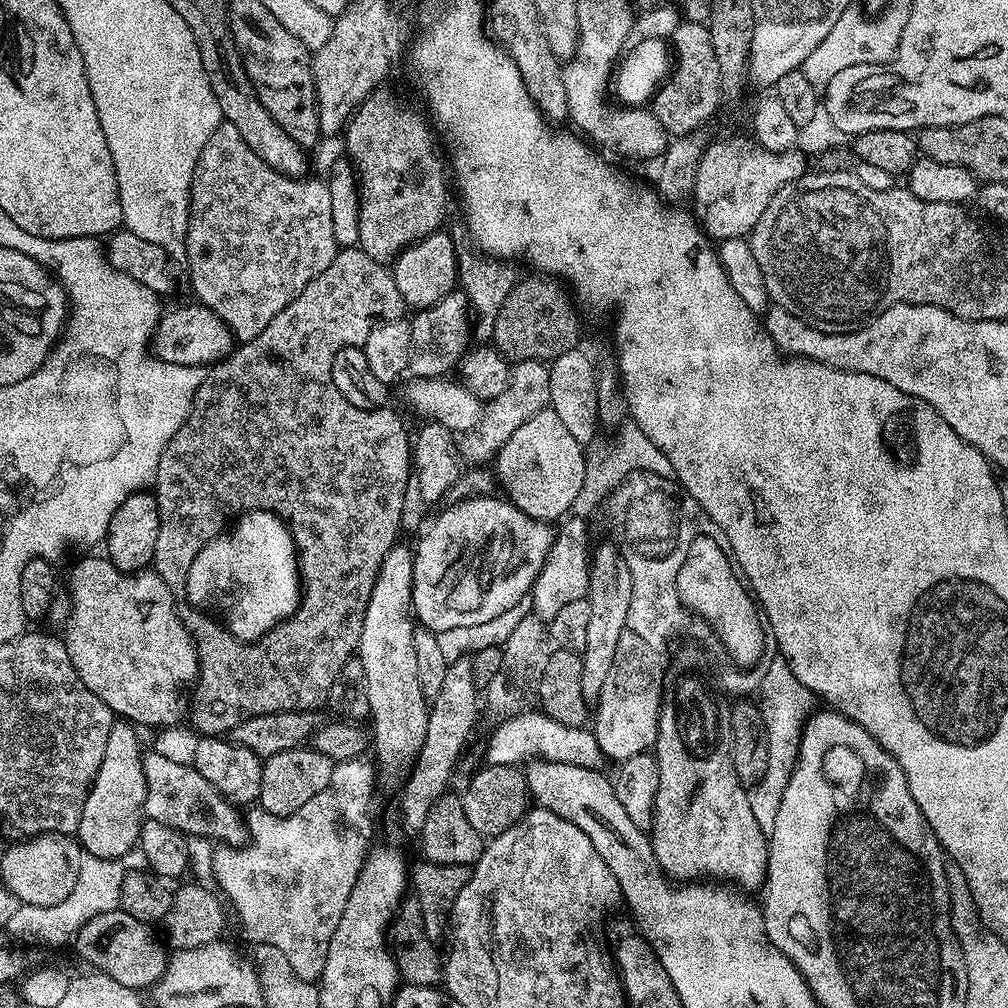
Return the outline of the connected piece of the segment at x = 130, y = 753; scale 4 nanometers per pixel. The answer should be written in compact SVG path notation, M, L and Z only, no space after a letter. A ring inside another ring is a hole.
M113 723L106 738L106 755L102 757L102 766L98 766L98 774L82 806L82 818L75 835L81 849L94 858L120 860L131 848L137 847L140 839L146 780L142 774L144 755L140 748L140 736L135 731L137 729L131 723Z

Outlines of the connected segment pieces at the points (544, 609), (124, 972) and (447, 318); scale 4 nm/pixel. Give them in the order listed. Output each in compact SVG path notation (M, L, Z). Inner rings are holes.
M572 514L560 524L561 528L555 529L546 562L542 566L538 578L532 584L531 611L545 622L552 620L554 614L558 614L558 610L562 610L562 606L587 597L590 544L588 548L588 528L584 524L587 524L585 517Z
M103 912L89 916L88 921L76 932L74 945L77 954L89 964L89 969L114 978L114 982L127 988L148 990L162 978L169 958L165 945L161 941L160 945L152 937L152 931L149 925L125 912Z
M454 290L450 294L446 294L446 298L442 298L442 302L429 308L419 309L413 316L416 317L411 317L410 320L412 329L410 330L408 372L412 376L422 378L447 377L451 373L448 371L451 368L453 371L459 365L461 356L469 347L470 305L468 296L463 290Z

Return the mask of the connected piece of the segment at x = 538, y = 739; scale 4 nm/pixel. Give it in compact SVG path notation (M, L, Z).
M539 710L524 711L517 711L501 719L504 721L489 734L483 758L487 763L520 766L529 758L539 758L595 769L601 767L600 763L605 763L604 751L598 746L595 733L589 729L587 732L587 727L563 724Z

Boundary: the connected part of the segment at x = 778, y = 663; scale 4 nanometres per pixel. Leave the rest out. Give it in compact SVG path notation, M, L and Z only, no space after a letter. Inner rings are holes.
M777 654L770 662L770 667L766 669L766 674L758 689L768 769L764 772L764 779L751 785L748 792L750 810L754 810L754 818L758 821L762 834L766 837L771 837L774 830L778 794L784 791L796 751L800 748L800 733L804 731L804 722L814 711L812 700L814 701L814 693L806 686L802 686L802 682L798 682L798 678L794 676L794 670L790 670L787 660Z

